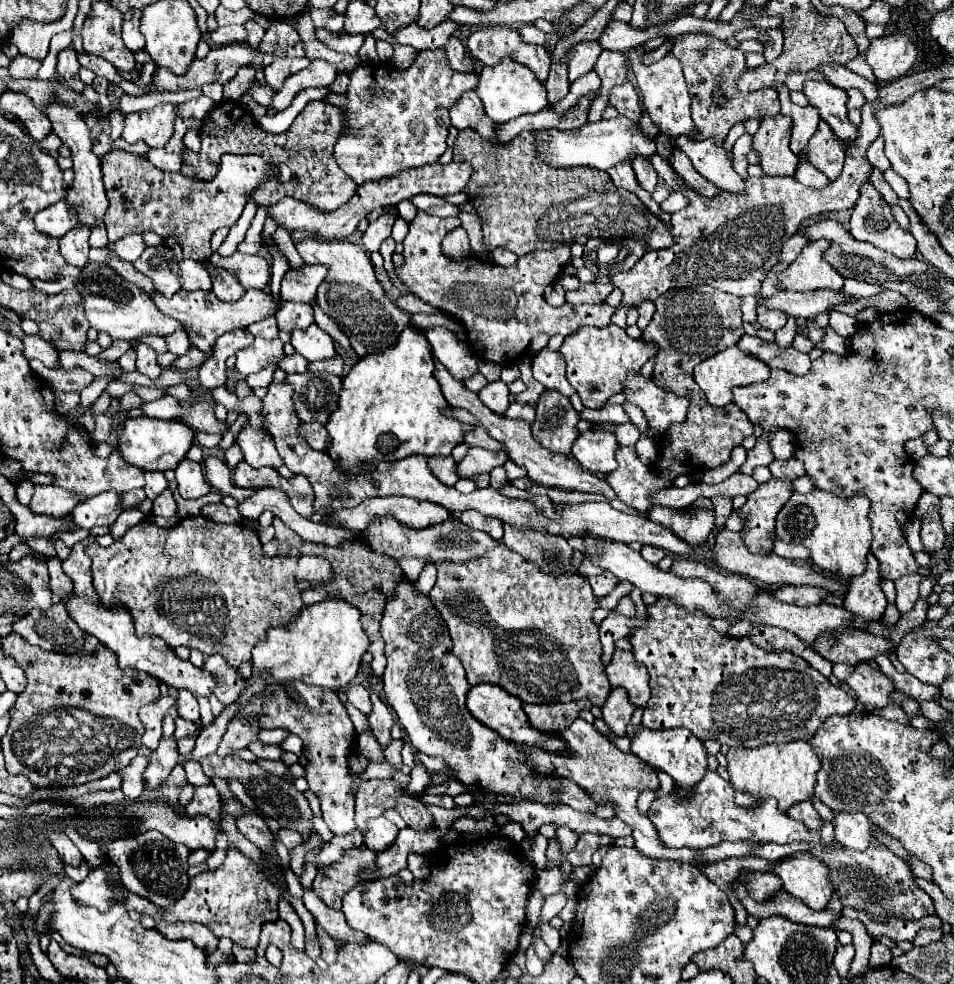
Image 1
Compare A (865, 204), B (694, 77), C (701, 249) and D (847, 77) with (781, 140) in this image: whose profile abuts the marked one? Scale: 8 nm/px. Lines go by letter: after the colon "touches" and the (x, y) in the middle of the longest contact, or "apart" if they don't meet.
A: apart
B: touches (771, 115)
C: touches (779, 175)
D: apart

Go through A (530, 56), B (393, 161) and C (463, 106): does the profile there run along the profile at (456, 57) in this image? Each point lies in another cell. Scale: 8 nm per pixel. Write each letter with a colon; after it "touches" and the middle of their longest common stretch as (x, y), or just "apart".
A: touches (469, 55)
B: touches (451, 67)
C: apart

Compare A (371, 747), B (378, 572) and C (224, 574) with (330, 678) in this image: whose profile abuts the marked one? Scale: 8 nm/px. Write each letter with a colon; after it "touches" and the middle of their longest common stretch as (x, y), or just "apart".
A: apart
B: touches (351, 604)
C: touches (275, 626)

